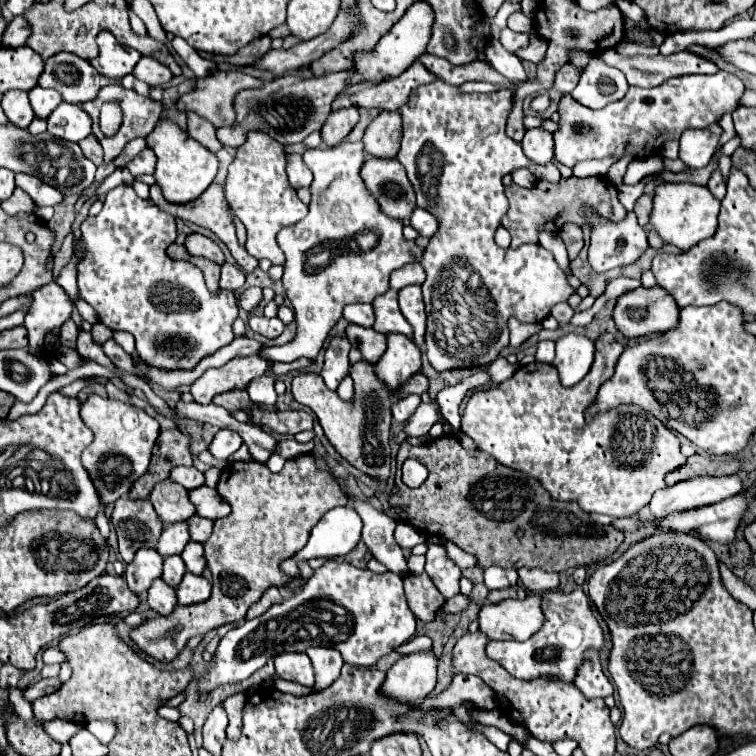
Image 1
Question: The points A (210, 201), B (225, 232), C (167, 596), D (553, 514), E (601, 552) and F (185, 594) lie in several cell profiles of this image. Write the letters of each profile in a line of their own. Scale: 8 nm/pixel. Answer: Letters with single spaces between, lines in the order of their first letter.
A B
C
D E
F

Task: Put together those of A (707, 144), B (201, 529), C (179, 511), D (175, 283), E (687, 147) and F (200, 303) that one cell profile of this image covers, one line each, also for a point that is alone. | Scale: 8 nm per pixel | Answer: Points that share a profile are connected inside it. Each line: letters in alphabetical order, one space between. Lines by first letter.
A E
B
C
D F

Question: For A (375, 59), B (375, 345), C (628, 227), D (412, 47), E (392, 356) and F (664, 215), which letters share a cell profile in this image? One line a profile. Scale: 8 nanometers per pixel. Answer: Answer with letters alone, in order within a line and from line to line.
A D
B
C
E
F

